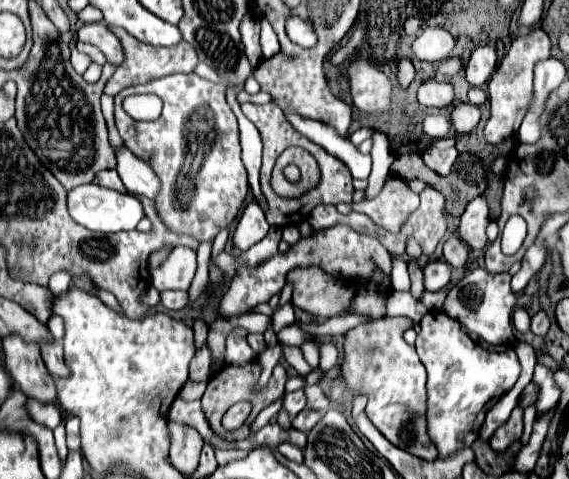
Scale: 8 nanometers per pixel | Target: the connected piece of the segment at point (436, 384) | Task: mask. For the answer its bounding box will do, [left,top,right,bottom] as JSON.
[416,311,520,459]

